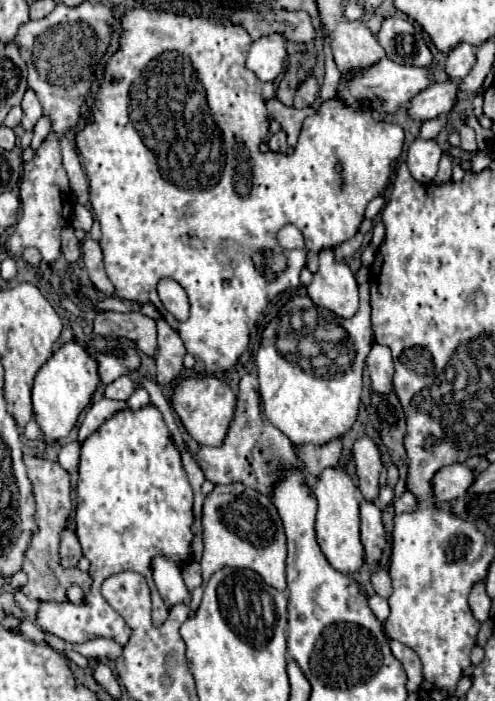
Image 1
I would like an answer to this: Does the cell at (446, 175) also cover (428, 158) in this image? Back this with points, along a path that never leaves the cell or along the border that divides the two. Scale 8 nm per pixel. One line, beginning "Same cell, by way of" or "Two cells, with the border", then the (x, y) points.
Two cells, with the border (431, 184), (431, 182), (434, 180), (434, 177), (436, 176), (436, 173), (438, 172), (439, 162), (441, 161), (441, 156), (443, 155), (443, 152)

